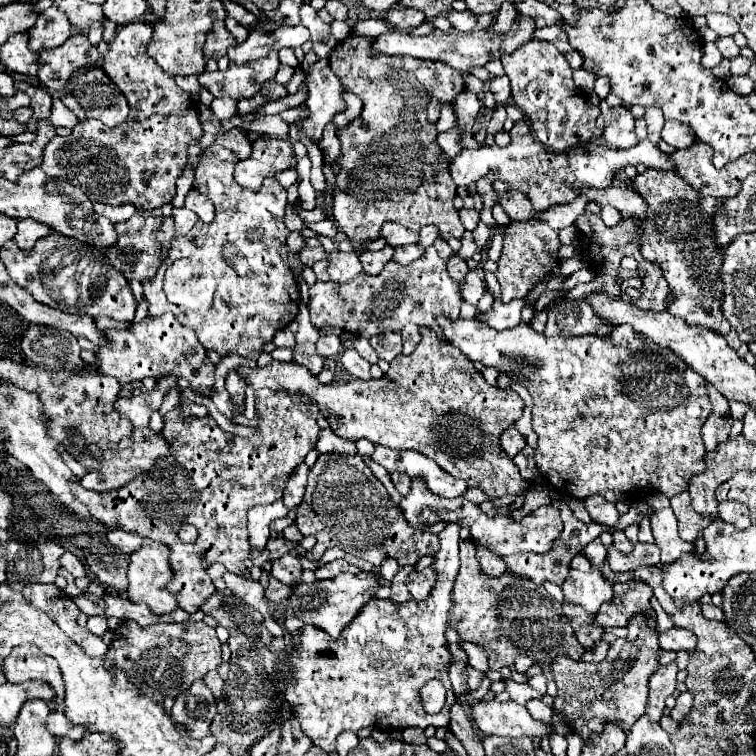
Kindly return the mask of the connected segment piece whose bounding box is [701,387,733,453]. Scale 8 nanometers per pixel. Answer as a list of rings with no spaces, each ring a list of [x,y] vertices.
[[[709,387],[709,399],[713,405],[713,413],[709,415],[707,423],[701,429],[707,453],[717,451],[717,447],[727,441],[729,429],[733,425],[733,419],[729,413],[729,401],[721,393],[717,393],[713,387]]]

